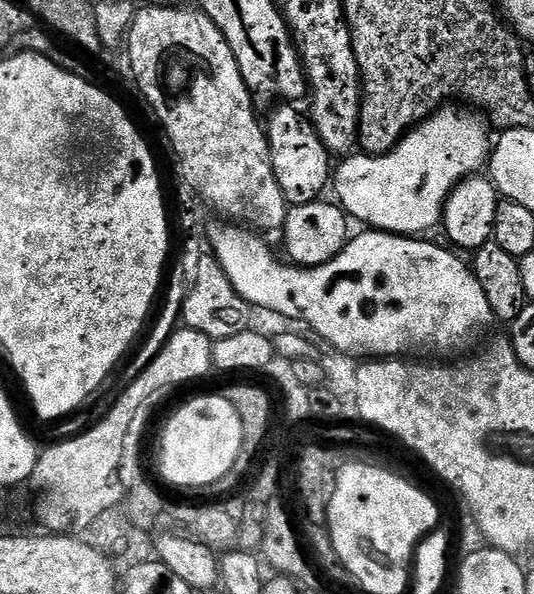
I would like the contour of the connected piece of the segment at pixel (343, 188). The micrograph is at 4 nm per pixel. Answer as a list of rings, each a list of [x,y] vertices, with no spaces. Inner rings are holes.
[[[442,105],[425,119],[418,123],[412,131],[408,131],[399,142],[387,153],[370,155],[368,153],[349,153],[336,164],[331,175],[331,191],[334,191],[336,202],[350,220],[365,223],[366,228],[374,231],[388,231],[390,235],[406,237],[421,237],[433,226],[442,222],[445,213],[445,203],[449,194],[461,184],[464,179],[476,176],[477,171],[486,166],[491,154],[490,124],[484,114],[473,109],[460,111],[457,105]]]

